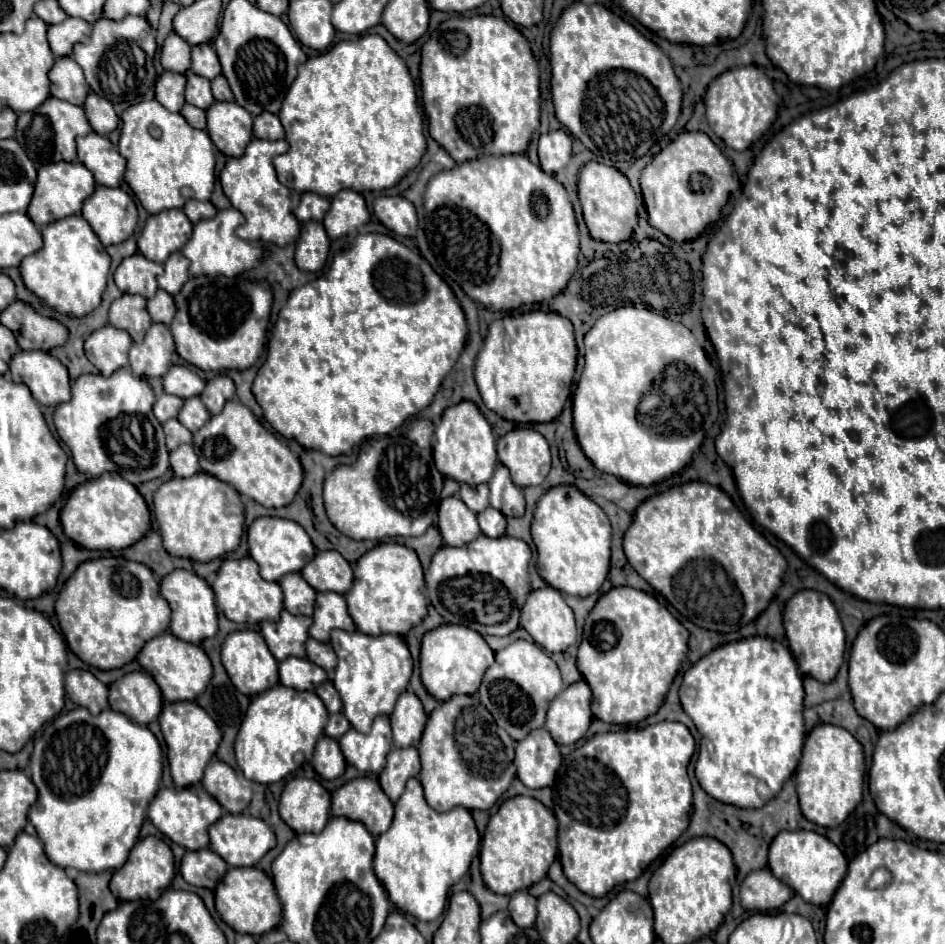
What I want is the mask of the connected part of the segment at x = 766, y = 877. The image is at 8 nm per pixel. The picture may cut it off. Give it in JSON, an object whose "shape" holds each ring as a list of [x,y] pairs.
{"shape":[[[770,869],[748,873],[740,885],[740,905],[748,911],[772,913],[792,897],[792,889],[778,881]]]}

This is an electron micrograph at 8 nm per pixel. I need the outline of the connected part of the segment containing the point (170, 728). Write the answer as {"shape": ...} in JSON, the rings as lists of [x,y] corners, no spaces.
{"shape":[[[194,701],[164,703],[158,721],[160,721],[160,727],[162,727],[164,741],[166,741],[166,757],[168,757],[170,773],[172,773],[172,779],[174,779],[176,787],[198,785],[202,781],[206,765],[214,757],[214,753],[218,749],[218,743],[222,739],[218,725]]]}

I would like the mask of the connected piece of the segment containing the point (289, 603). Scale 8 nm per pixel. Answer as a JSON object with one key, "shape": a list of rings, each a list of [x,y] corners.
{"shape":[[[288,573],[280,579],[280,587],[284,591],[284,607],[292,615],[310,617],[314,611],[316,591],[302,579],[300,573]]]}

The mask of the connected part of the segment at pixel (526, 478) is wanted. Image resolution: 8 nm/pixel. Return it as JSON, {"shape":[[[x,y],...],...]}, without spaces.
{"shape":[[[514,429],[498,439],[496,451],[518,487],[540,485],[550,471],[550,449],[538,431]]]}

